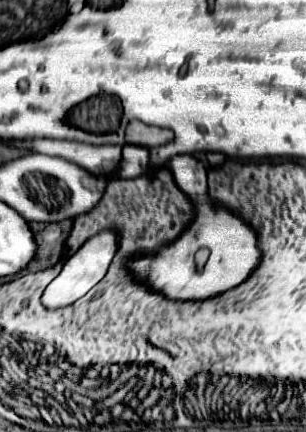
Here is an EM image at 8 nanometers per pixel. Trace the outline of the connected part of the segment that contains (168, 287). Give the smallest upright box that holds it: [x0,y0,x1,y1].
[133,154,261,300]

